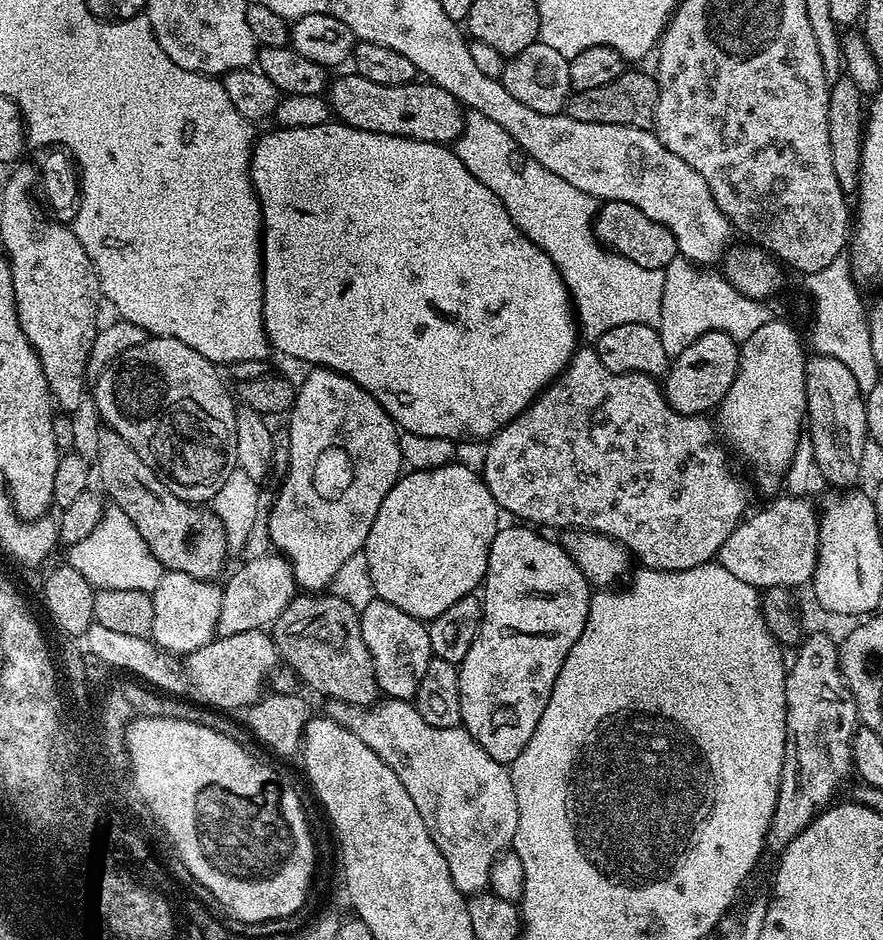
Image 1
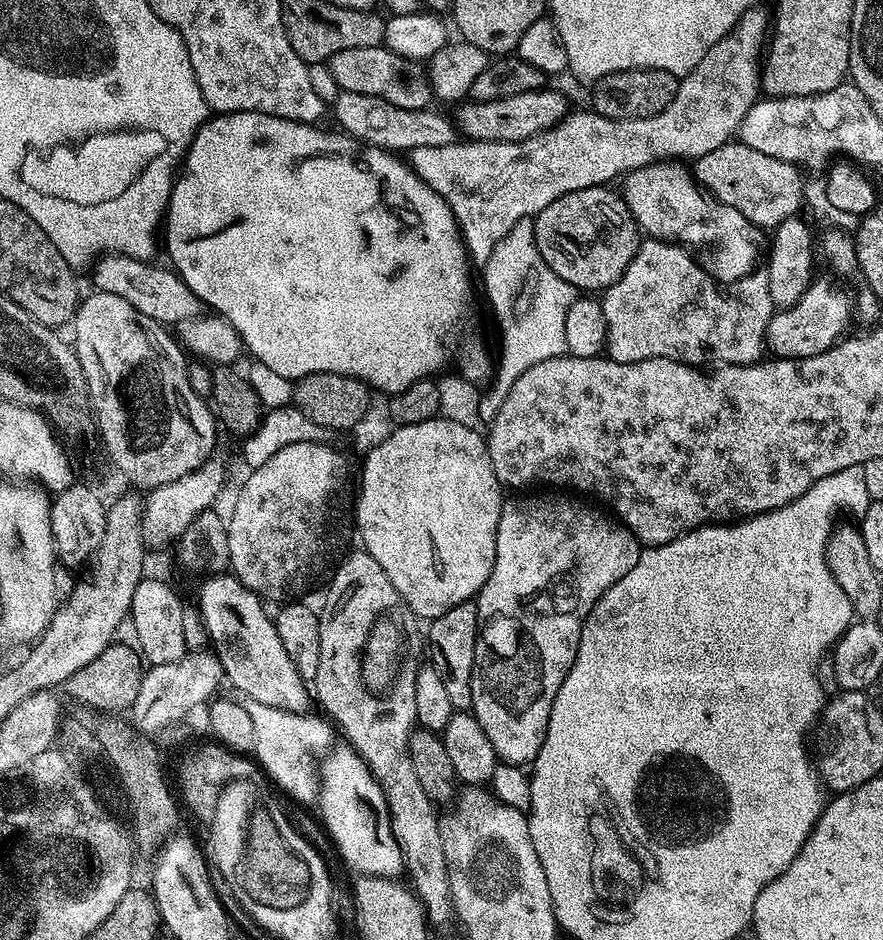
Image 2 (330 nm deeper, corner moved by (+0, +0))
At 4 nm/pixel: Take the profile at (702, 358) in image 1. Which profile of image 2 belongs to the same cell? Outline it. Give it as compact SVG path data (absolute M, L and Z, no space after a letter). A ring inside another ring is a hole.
M813 279L806 294L793 308L777 311L773 315L766 337L767 351L772 351L773 357L782 360L814 358L816 354L822 354L840 343L849 331L847 328L851 320L854 320L853 297L847 296L838 285L828 280Z

